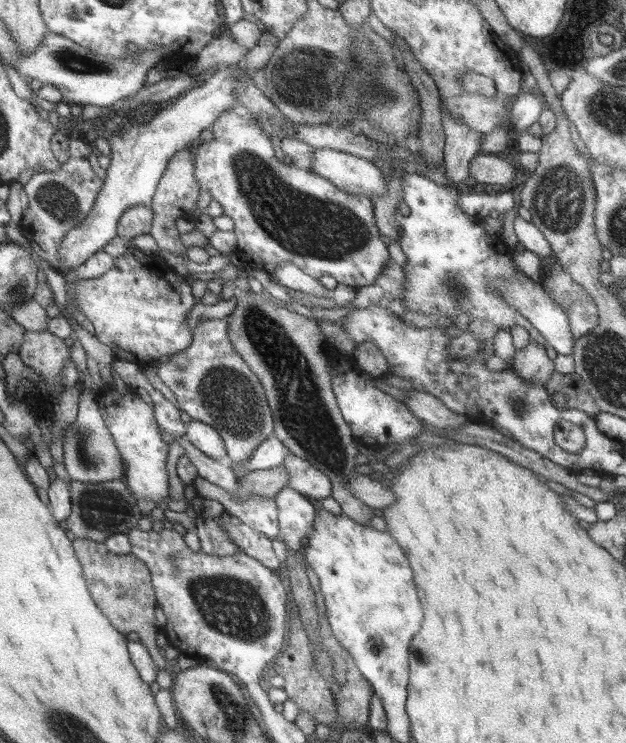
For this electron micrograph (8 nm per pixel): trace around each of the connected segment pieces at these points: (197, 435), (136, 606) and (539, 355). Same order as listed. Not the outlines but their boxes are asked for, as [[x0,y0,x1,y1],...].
[[186,419,228,462],[74,538,160,660],[510,339,555,384]]

